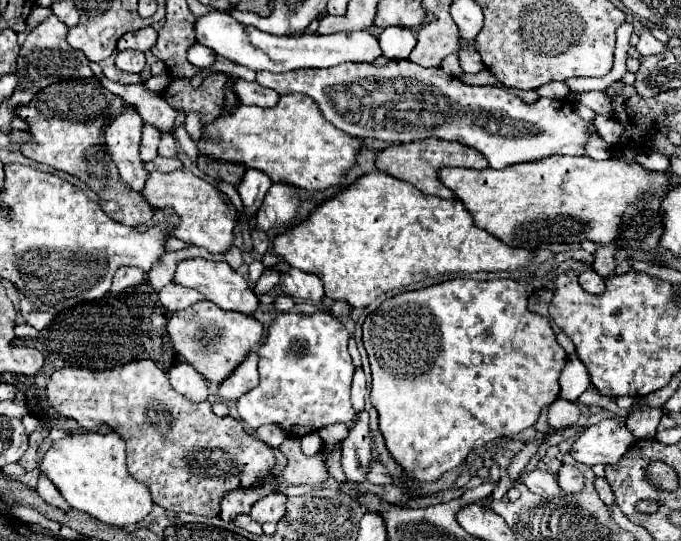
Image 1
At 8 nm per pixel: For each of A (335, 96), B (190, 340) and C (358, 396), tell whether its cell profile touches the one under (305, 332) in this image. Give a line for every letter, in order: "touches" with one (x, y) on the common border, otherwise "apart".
A: apart
B: touches (261, 342)
C: touches (350, 392)

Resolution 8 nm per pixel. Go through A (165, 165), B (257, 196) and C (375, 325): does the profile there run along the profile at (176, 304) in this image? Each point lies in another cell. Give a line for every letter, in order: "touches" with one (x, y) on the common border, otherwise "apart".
A: apart
B: apart
C: apart

